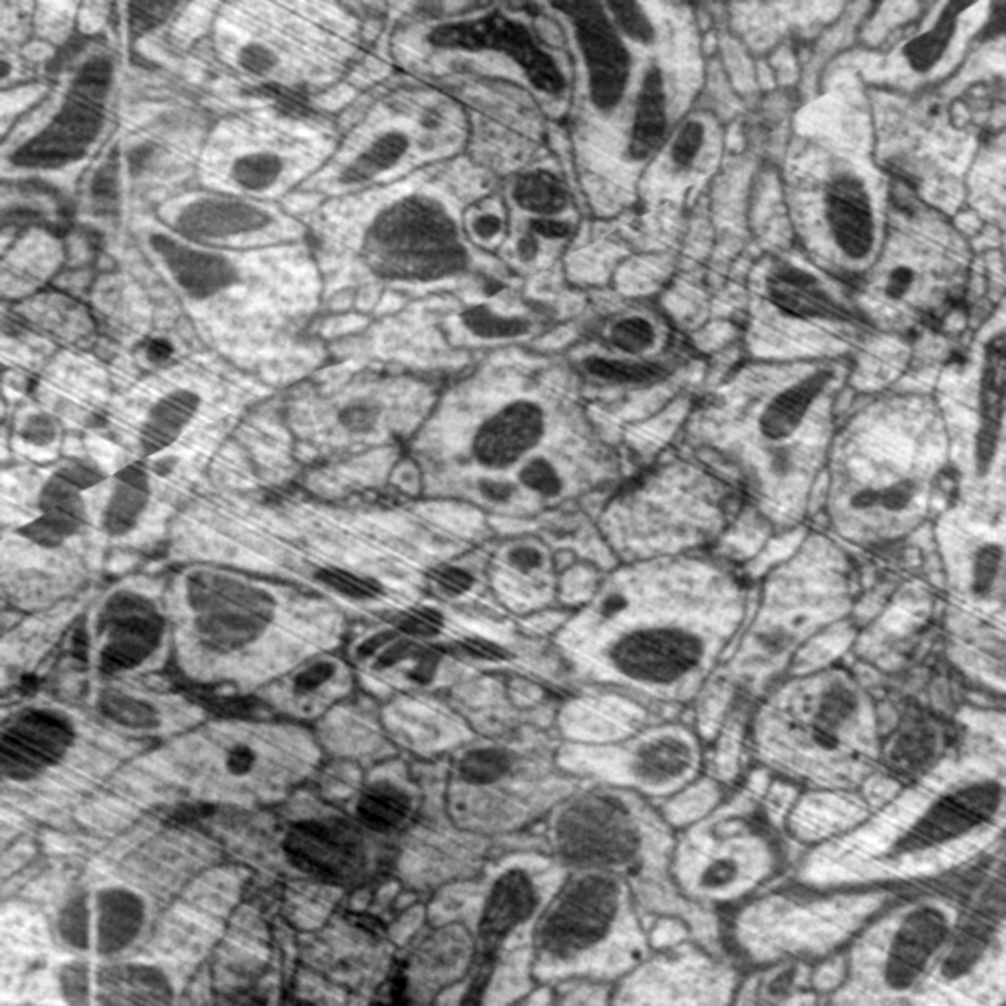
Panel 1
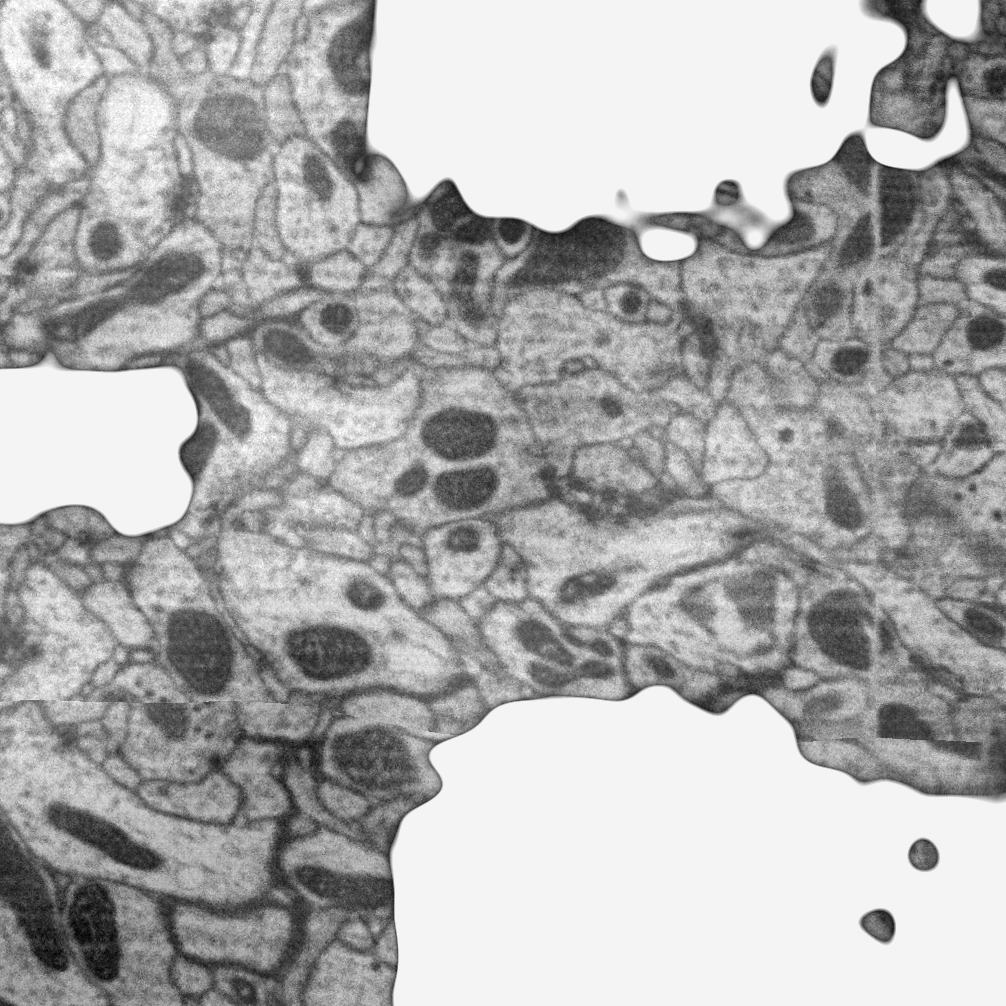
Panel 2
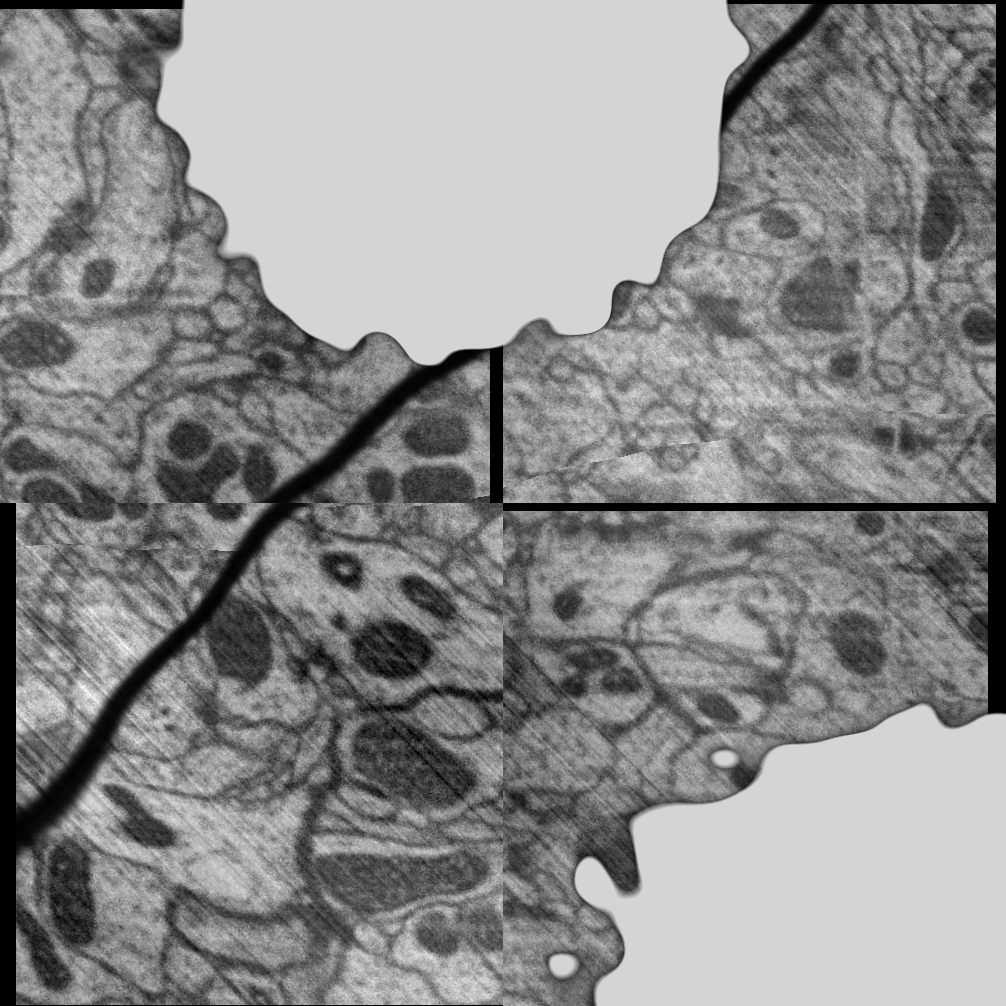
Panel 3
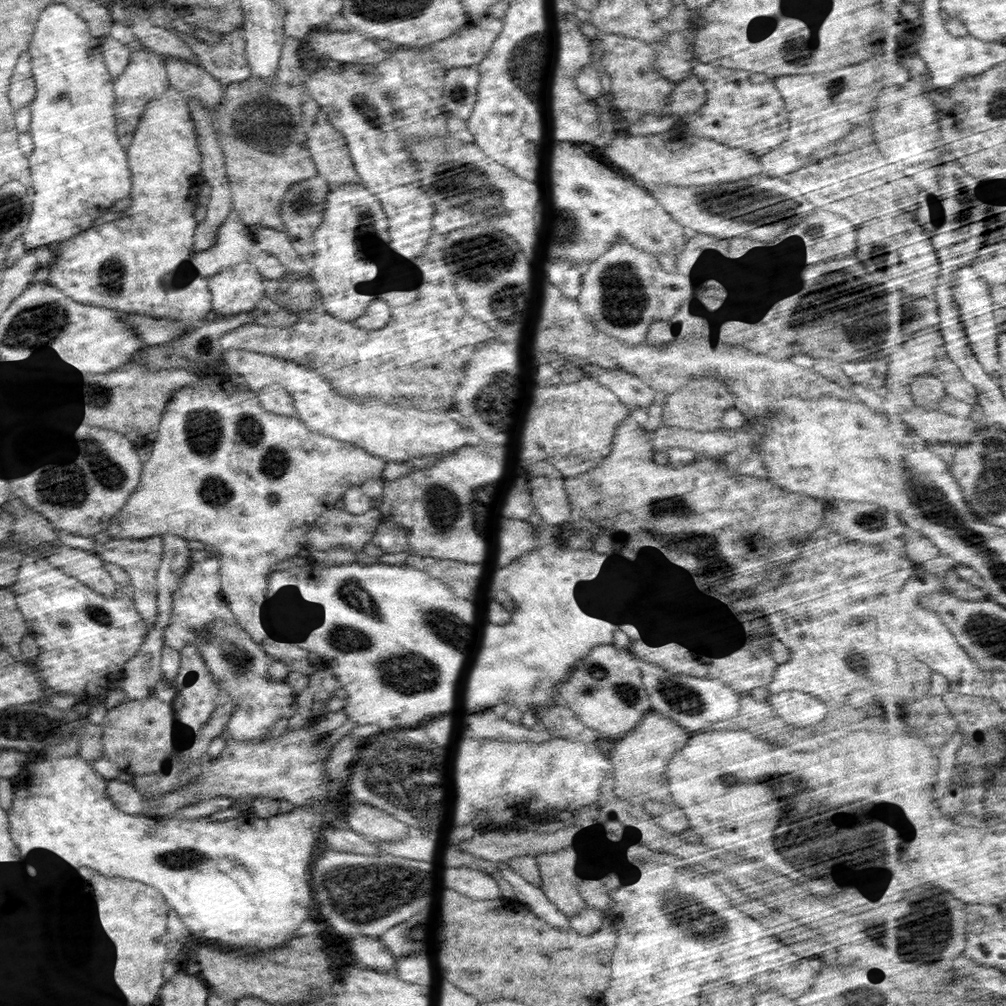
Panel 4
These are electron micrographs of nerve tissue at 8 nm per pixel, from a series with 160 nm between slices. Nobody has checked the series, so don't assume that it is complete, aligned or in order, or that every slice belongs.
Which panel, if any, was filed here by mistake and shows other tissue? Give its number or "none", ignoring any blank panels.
none

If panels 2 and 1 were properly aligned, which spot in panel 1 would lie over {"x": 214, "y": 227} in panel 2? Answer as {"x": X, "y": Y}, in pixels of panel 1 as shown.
{"x": 754, "y": 236}

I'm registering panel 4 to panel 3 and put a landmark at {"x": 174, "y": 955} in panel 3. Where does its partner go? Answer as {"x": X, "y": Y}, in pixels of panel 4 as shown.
{"x": 170, "y": 977}

